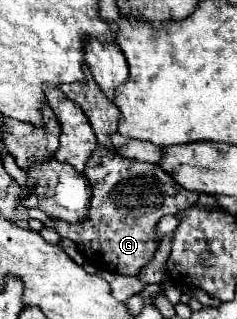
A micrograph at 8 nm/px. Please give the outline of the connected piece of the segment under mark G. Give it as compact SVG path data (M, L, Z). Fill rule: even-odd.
M97 145L93 149L91 159L87 161L83 173L85 173L85 177L91 185L91 195L93 195L91 203L89 203L89 209L87 209L87 217L79 223L67 223L67 221L61 221L57 217L51 217L51 219L55 223L55 231L59 233L59 237L71 239L89 263L93 263L101 269L107 269L111 273L137 275L141 271L141 267L145 267L149 263L149 259L153 257L153 253L157 251L157 245L159 245L157 223L159 223L159 219L165 217L165 215L185 211L187 207L195 205L195 201L199 197L199 193L179 187L179 183L175 183L159 165L123 159L121 155L109 151L103 145ZM95 233L103 233L103 235L95 241ZM95 253L99 253L99 257L103 257L99 263L95 261Z

